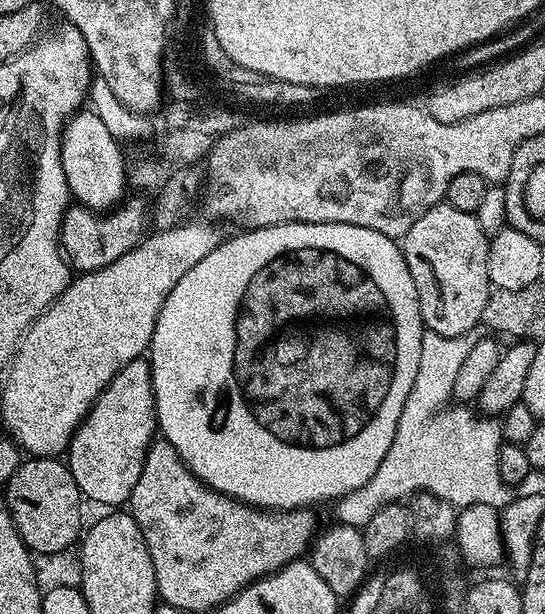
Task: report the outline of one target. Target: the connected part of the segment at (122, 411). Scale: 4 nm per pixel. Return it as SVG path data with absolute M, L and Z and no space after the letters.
M148 359L133 360L102 390L68 446L67 463L82 497L97 504L124 505L143 474L145 455L157 431L152 367Z

